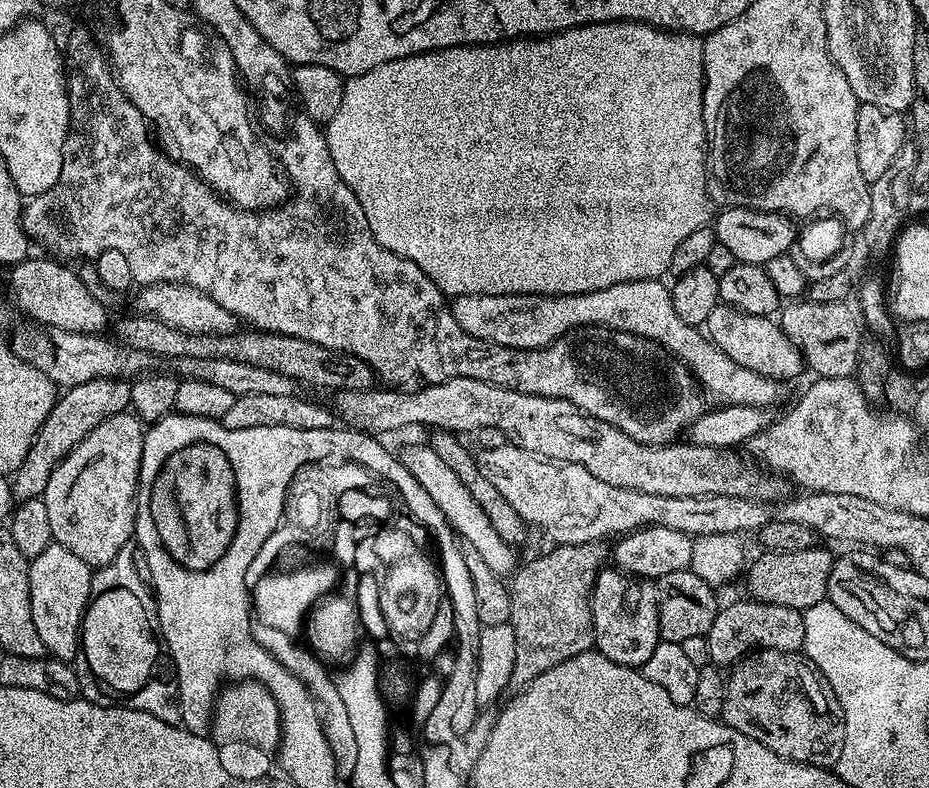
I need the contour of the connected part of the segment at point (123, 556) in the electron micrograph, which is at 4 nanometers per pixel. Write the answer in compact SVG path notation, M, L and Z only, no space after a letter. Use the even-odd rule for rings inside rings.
M131 547L118 550L114 562L95 569L92 573L92 594L84 610L84 623L80 625L82 659L75 665L76 673L80 676L80 696L92 704L142 710L146 714L154 714L154 718L162 718L162 722L167 724L180 724L176 673L160 634L156 598L149 581L140 577L141 565L138 560L136 565L132 551Z

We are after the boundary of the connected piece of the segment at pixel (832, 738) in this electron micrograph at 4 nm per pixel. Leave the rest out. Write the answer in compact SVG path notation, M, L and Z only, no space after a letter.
M753 651L727 673L723 723L799 764L835 769L842 758L844 715L826 678L800 652Z

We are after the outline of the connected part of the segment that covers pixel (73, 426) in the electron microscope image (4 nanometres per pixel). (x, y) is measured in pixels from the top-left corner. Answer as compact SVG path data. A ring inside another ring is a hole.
M94 378L90 382L82 382L82 386L61 391L56 405L36 431L26 458L22 458L22 466L11 473L10 483L13 501L38 500L43 497L46 482L50 482L50 474L54 474L57 466L74 450L78 442L94 430L106 418L114 418L120 412L129 411L132 403L132 386L126 380L111 380L110 378Z

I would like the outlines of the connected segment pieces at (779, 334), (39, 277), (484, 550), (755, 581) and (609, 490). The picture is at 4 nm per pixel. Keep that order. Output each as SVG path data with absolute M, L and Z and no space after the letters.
M721 302L710 314L706 335L714 342L714 346L718 346L718 350L722 350L722 354L726 354L726 358L738 362L738 366L746 366L746 370L754 370L754 374L789 382L788 380L794 379L800 371L805 371L804 356L799 346L784 333L783 328L771 316L740 312Z
M29 258L11 269L13 302L28 315L29 321L49 330L70 330L83 336L103 333L109 316L104 304L94 298L91 287L84 284L72 268L68 269L64 265L67 263L56 258L51 259Z
M424 442L412 444L409 448L402 450L399 449L398 455L406 466L406 470L410 470L410 474L414 474L414 478L418 478L422 490L426 490L426 494L430 494L430 498L434 498L435 505L438 506L438 510L442 510L442 514L448 519L448 525L456 531L457 537L470 542L470 546L474 546L474 550L478 550L478 554L486 561L486 566L490 566L490 570L494 570L502 578L507 577L517 567L517 549L513 545L502 542L502 538L498 536L498 530L494 530L494 526L490 526L490 518L486 518L482 506L478 506L478 502L474 502L470 490L466 490L466 486L462 486L458 474L454 474L454 470L450 470L450 466L446 466L446 462L442 462L442 458L438 458L438 454L434 454L434 450Z
M823 546L793 553L765 551L762 554L746 572L749 595L753 599L804 611L827 597L830 570L835 559L833 553L830 554Z
M505 442L502 446L498 446L498 450L479 449L476 461L480 467L480 472L486 474L486 478L490 478L490 482L494 482L494 486L498 489L498 494L502 494L502 498L506 498L506 502L510 502L510 506L514 506L514 510L518 510L518 514L524 519L525 525L541 528L546 535L552 539L557 545L561 544L581 544L582 542L594 542L595 540L604 542L611 538L619 538L627 533L634 532L638 528L647 528L653 524L658 526L666 526L670 530L678 530L682 534L697 538L704 535L722 535L722 534L745 534L744 532L759 533L762 526L766 526L774 519L772 512L773 505L763 500L747 500L746 498L738 498L737 496L691 496L690 498L674 498L673 496L659 496L658 494L642 494L633 488L623 488L622 486L610 486L610 482L602 482L602 478L594 478L594 474L590 474L590 470L586 470L577 464L561 464L554 460L545 460L543 456L536 456L530 450L522 450L517 444Z

